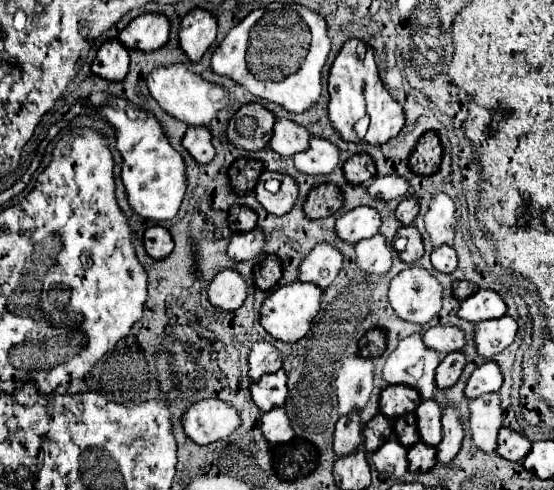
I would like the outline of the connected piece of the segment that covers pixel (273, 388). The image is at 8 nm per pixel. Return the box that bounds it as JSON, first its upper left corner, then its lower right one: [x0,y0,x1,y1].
[252,370,288,412]

